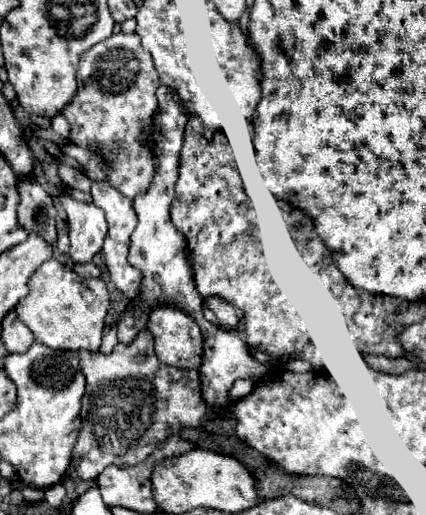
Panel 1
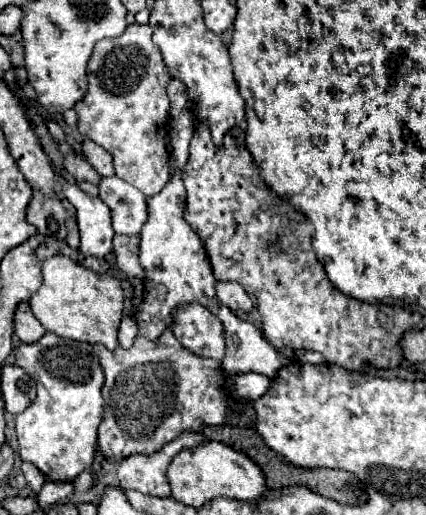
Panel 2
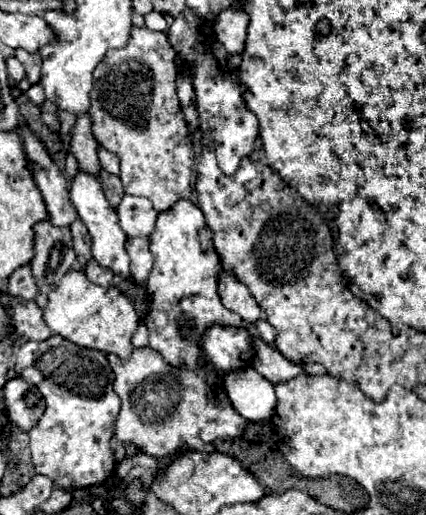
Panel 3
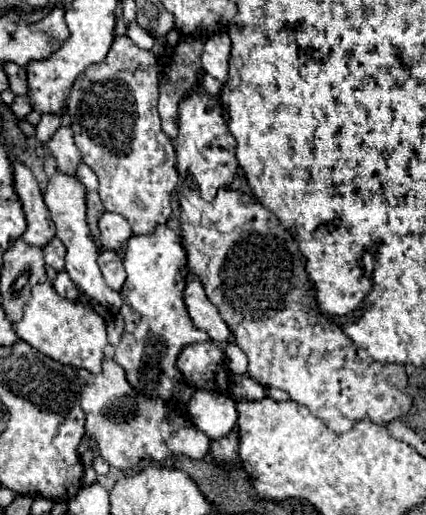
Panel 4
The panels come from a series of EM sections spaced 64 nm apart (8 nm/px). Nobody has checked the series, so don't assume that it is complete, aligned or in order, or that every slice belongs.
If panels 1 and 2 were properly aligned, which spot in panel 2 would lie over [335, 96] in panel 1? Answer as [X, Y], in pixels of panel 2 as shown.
[321, 102]

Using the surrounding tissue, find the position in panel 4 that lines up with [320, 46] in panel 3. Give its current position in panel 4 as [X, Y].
[304, 72]

